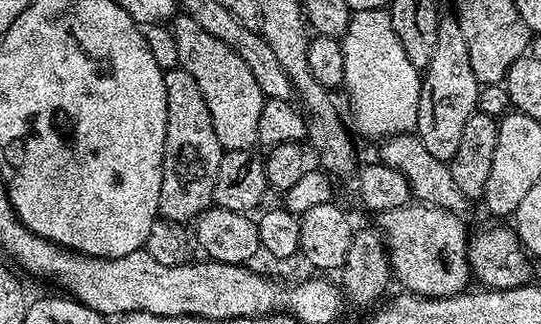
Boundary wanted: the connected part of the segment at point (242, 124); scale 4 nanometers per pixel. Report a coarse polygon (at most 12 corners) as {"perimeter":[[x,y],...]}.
{"perimeter":[[175,16],[196,79],[223,150],[258,145],[260,83],[228,43]]}

